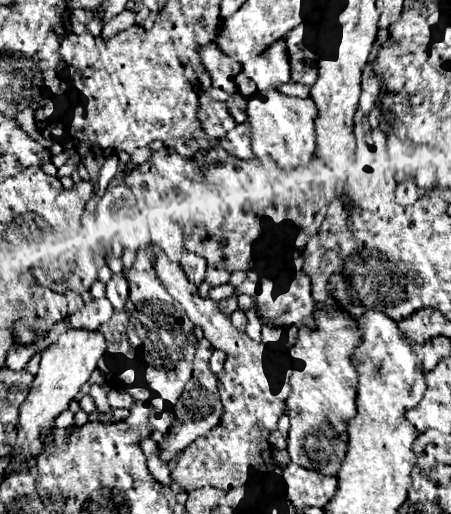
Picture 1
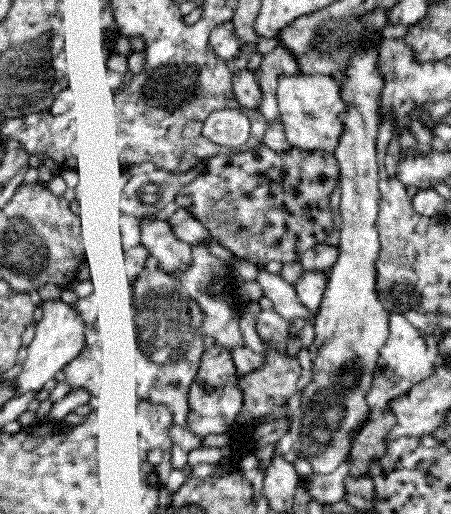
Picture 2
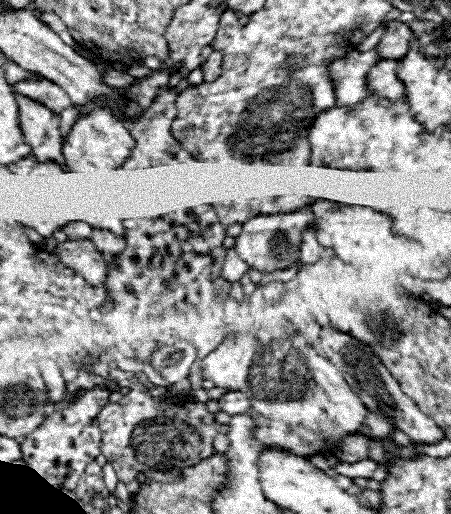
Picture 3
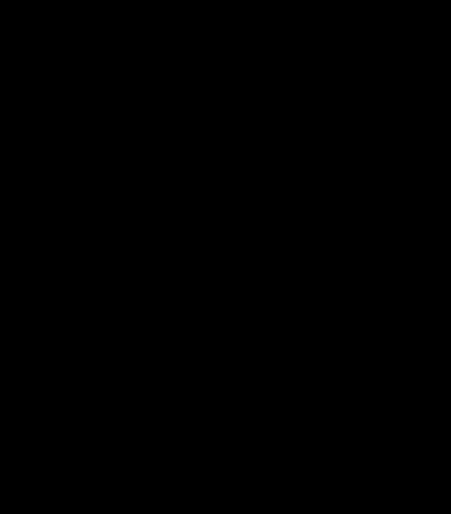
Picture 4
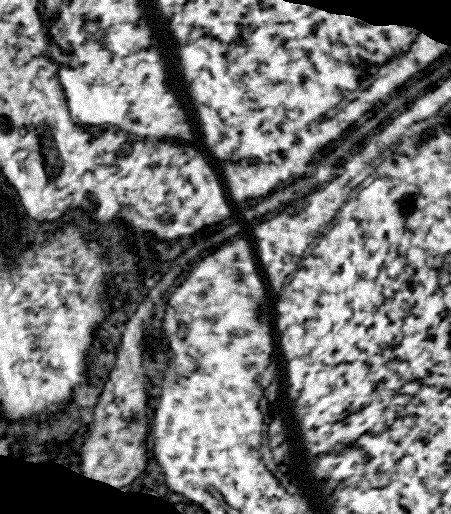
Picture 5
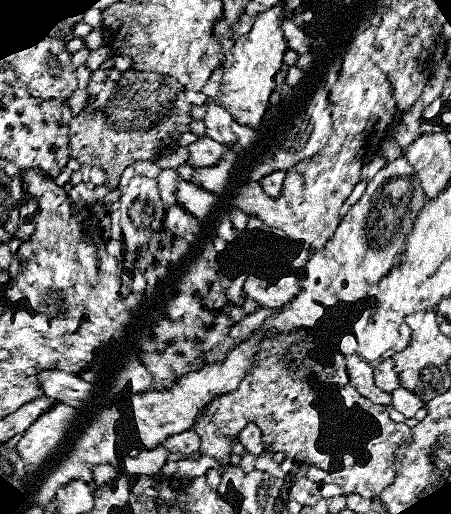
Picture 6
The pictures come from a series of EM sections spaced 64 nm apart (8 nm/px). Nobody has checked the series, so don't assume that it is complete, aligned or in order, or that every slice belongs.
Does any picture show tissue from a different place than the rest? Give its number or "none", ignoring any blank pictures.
5

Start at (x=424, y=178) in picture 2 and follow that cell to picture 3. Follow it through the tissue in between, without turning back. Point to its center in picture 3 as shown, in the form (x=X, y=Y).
(x=171, y=295)

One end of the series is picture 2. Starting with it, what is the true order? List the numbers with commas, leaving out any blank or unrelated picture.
2, 6, 1, 3

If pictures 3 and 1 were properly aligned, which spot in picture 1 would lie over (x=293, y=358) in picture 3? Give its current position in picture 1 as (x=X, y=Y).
(x=171, y=346)

